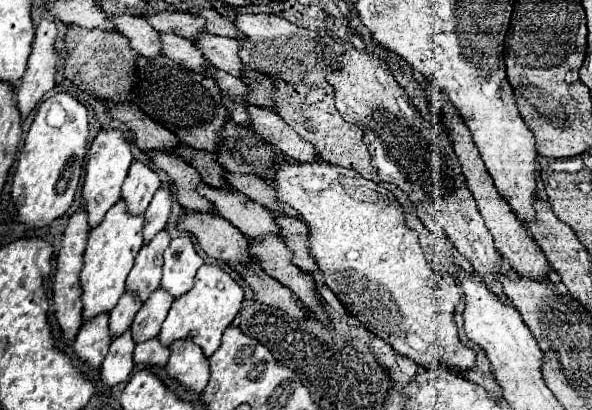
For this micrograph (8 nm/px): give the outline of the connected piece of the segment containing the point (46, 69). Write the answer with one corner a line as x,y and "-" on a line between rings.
42,19
36,31
36,39
32,45
32,55
28,59
26,75
20,81
20,89
16,91
18,111
22,119
42,101
42,97
54,89
54,73
60,65
60,57
54,49
56,41
56,25
50,19

